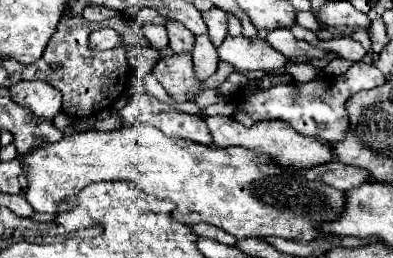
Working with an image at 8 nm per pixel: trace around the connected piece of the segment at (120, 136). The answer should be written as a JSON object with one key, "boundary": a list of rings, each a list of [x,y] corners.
{"boundary":[[[134,124],[130,128],[120,128],[114,132],[90,130],[70,134],[60,142],[42,144],[40,148],[34,148],[30,154],[18,158],[24,162],[30,180],[24,196],[36,212],[68,212],[70,206],[66,204],[66,198],[76,196],[88,184],[102,180],[126,180],[134,182],[146,194],[174,202],[176,212],[172,216],[188,226],[206,222],[216,228],[222,228],[238,240],[280,236],[288,240],[312,242],[318,236],[326,236],[316,234],[316,222],[332,222],[332,218],[340,218],[340,206],[344,206],[344,194],[340,190],[324,186],[324,182],[306,180],[304,174],[296,172],[290,166],[280,166],[278,162],[272,162],[272,158],[264,158],[244,148],[216,148],[196,144],[192,140],[170,138],[150,124]]]}

